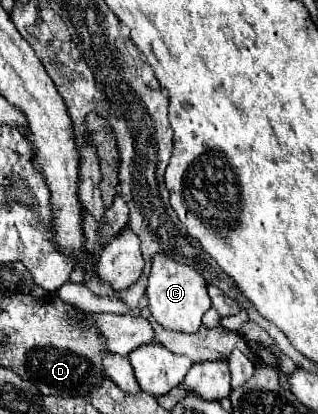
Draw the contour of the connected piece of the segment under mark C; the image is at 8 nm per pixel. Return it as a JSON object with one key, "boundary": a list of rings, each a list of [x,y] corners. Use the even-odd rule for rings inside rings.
{"boundary":[[[156,255],[152,259],[146,297],[148,297],[148,309],[154,321],[158,321],[168,331],[178,331],[186,335],[192,335],[200,329],[202,315],[210,309],[210,297],[206,293],[206,283],[202,275],[188,265],[168,259],[166,255]]]}

